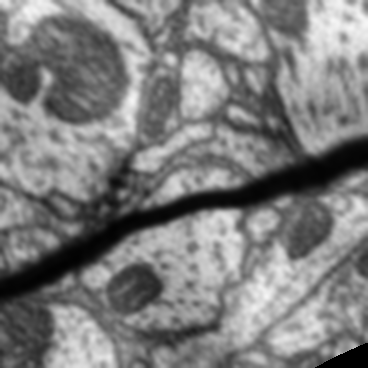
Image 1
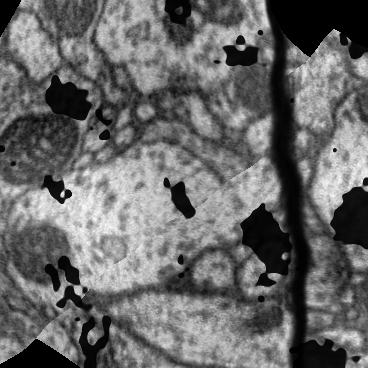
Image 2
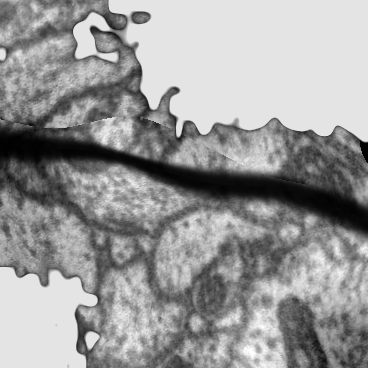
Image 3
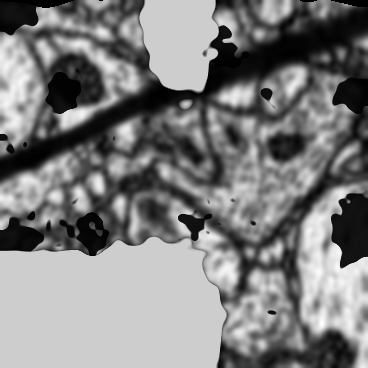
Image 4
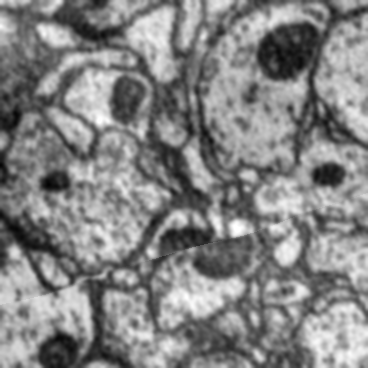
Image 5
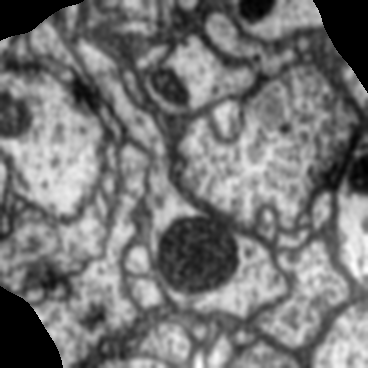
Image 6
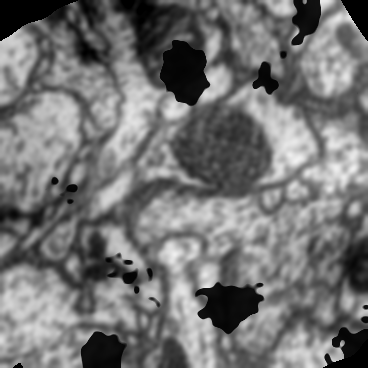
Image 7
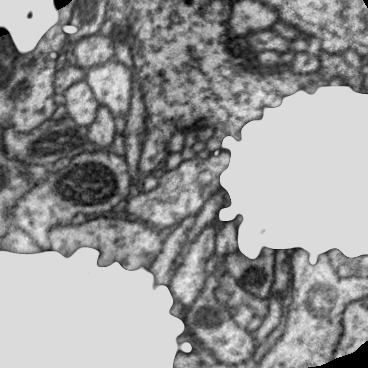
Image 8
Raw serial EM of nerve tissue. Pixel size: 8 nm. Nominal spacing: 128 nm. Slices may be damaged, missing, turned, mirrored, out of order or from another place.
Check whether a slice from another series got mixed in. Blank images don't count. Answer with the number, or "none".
8

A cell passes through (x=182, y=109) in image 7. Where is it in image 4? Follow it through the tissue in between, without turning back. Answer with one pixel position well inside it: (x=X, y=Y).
(x=96, y=182)

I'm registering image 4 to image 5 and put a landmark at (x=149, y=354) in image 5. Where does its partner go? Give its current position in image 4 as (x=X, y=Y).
(x=236, y=330)

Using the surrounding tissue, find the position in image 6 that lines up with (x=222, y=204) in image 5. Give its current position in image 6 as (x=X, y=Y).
(x=140, y=225)

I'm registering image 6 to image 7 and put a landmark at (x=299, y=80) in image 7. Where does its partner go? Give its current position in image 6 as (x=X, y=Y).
(x=233, y=345)

